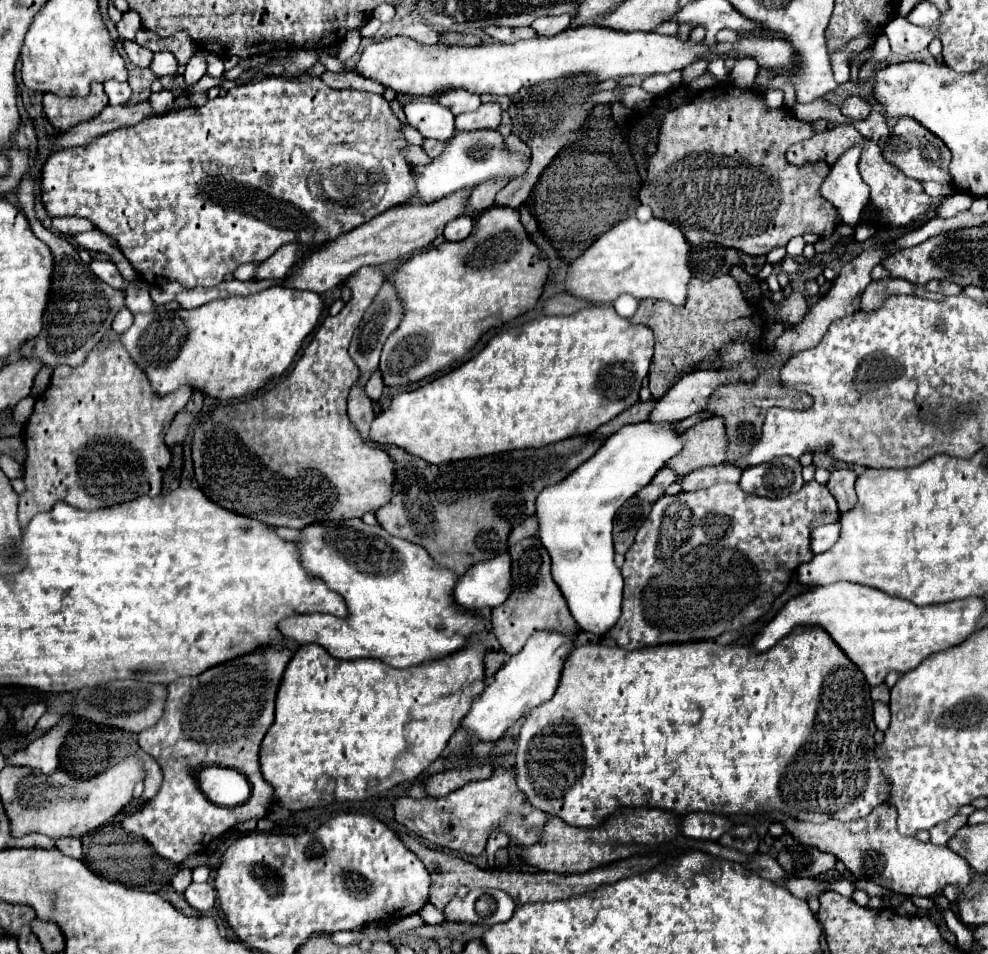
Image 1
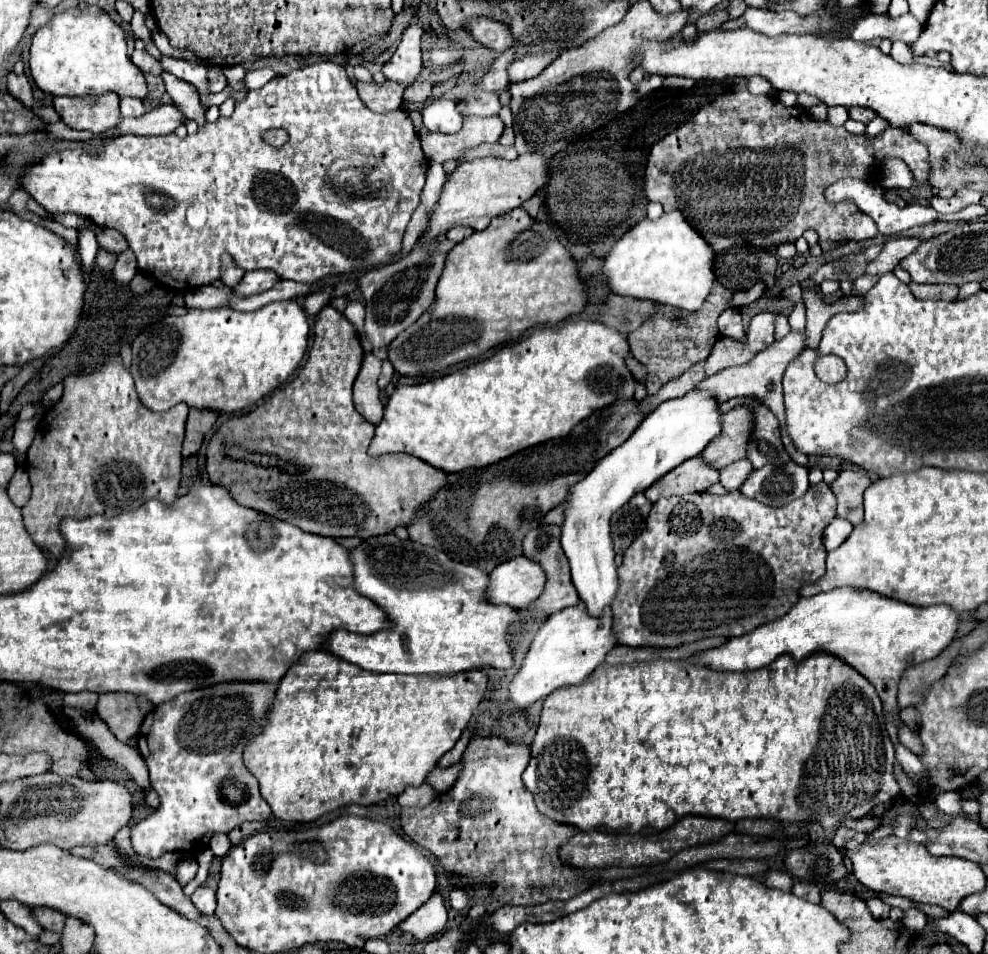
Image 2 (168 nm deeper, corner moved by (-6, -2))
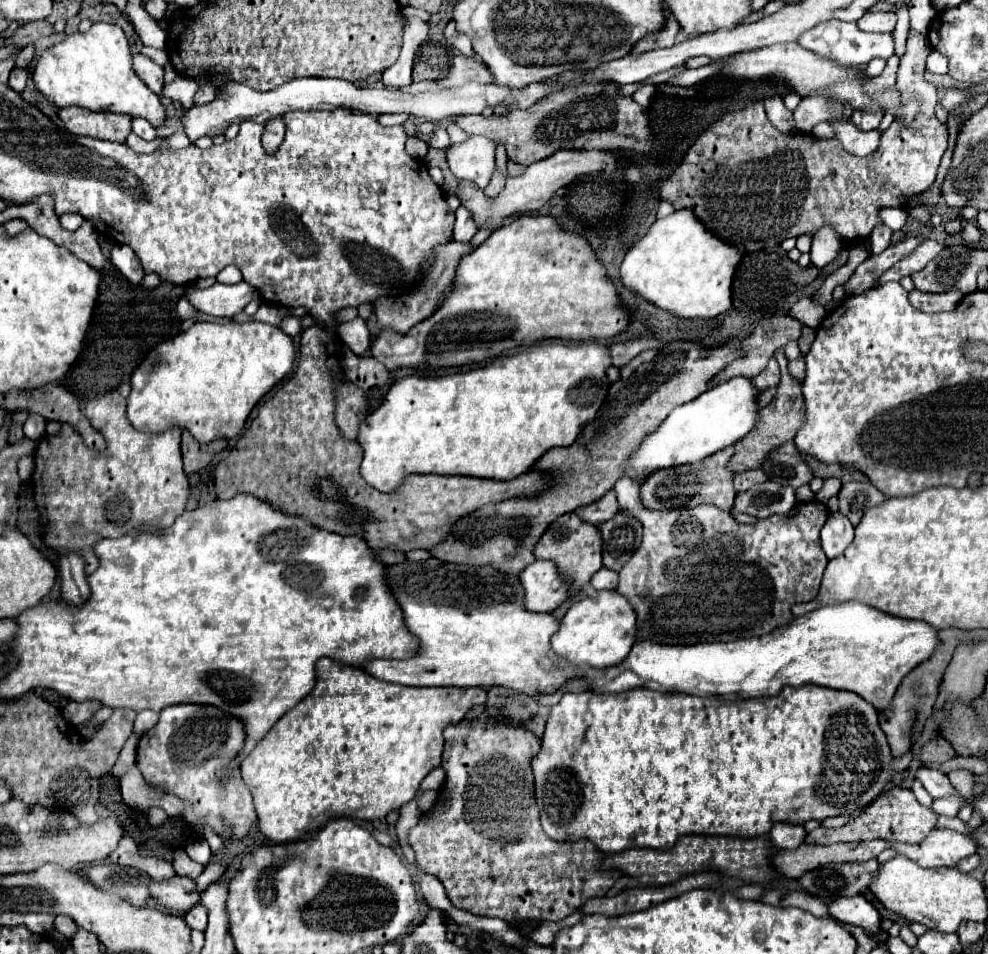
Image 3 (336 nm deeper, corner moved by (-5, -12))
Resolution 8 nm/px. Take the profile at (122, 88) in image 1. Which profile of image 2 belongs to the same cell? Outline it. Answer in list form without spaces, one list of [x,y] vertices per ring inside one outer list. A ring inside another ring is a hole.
[[[120,98],[120,110],[122,110],[122,116],[142,116],[144,114],[142,100],[138,98]]]

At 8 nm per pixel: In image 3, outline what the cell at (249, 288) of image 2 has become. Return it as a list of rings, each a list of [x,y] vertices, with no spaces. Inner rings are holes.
[[[247,282],[239,284],[213,284],[205,290],[189,290],[191,304],[209,316],[235,316],[251,302],[255,288]]]

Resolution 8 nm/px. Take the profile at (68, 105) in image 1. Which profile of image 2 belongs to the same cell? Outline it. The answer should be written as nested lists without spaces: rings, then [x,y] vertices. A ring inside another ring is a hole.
[[[114,92],[86,98],[56,96],[54,108],[66,126],[74,130],[88,130],[92,134],[110,130],[120,120],[118,94]]]

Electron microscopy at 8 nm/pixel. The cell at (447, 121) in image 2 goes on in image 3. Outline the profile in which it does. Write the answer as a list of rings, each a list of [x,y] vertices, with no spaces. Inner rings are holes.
[[[437,128],[437,130],[431,134],[429,146],[431,146],[431,148],[437,148],[437,150],[445,150],[445,148],[449,146],[449,136],[447,136],[445,128]]]

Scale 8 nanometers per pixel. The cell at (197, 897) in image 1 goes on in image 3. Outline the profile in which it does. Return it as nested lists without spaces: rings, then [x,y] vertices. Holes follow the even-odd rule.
[[[197,904],[195,908],[191,908],[187,914],[185,914],[185,922],[193,928],[193,930],[205,930],[207,928],[207,912],[201,904]]]

